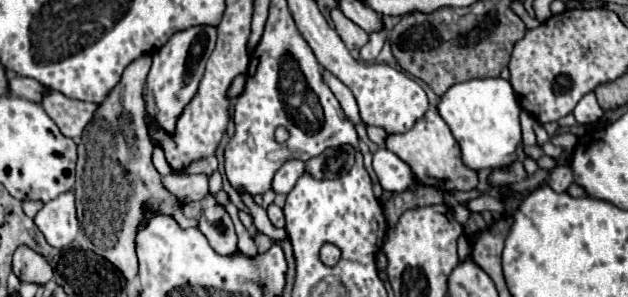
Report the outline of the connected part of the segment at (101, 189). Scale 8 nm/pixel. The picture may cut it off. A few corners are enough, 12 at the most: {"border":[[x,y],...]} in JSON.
{"border":[[150,55],[134,59],[84,127],[82,233],[126,281],[136,231],[190,227],[152,165]]}

